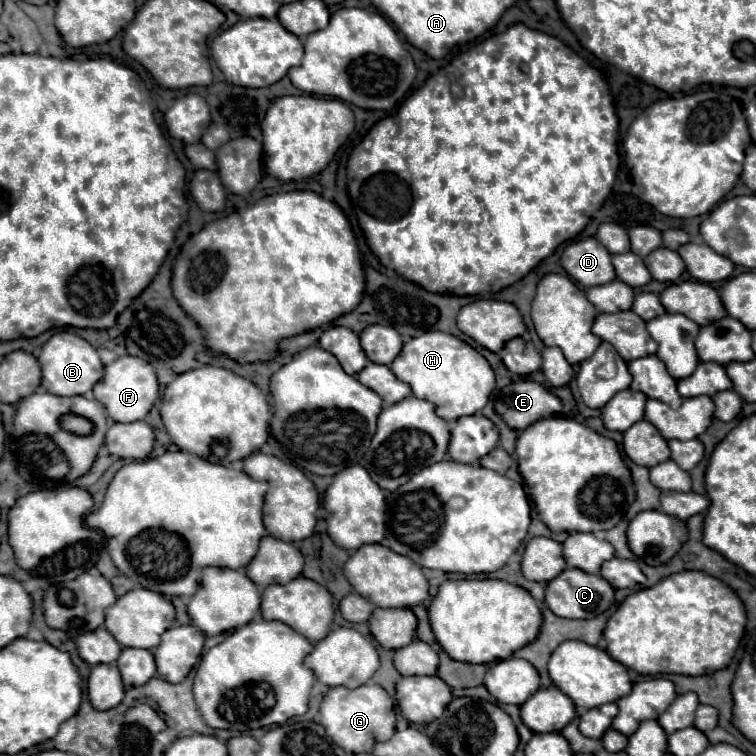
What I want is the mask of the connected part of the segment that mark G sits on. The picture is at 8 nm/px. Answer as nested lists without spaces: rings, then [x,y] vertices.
[[[364,684],[360,688],[330,688],[320,704],[320,724],[326,728],[330,740],[344,748],[344,752],[362,754],[372,752],[378,742],[390,740],[396,730],[396,712],[390,694],[378,684]]]

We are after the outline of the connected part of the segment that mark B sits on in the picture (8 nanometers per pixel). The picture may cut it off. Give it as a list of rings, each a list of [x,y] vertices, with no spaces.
[[[56,332],[44,346],[38,356],[42,364],[42,386],[54,396],[78,396],[92,390],[96,382],[104,376],[104,366],[98,358],[98,352],[84,338],[70,332]]]

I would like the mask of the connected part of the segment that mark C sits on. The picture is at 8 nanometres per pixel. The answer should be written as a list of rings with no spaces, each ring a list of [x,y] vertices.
[[[566,568],[560,576],[548,582],[546,604],[548,608],[562,618],[594,618],[608,610],[614,600],[614,588],[598,574],[586,574],[578,568]]]

